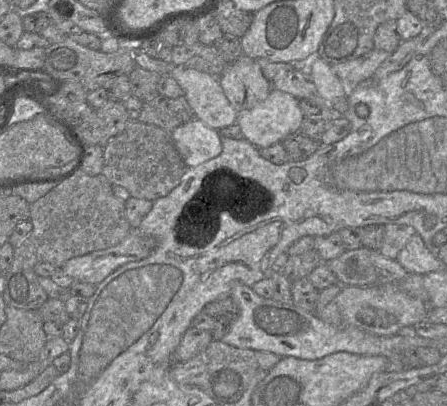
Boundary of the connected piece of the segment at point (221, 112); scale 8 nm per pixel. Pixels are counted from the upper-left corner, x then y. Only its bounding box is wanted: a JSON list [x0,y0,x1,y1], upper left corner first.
[170,66,237,131]

